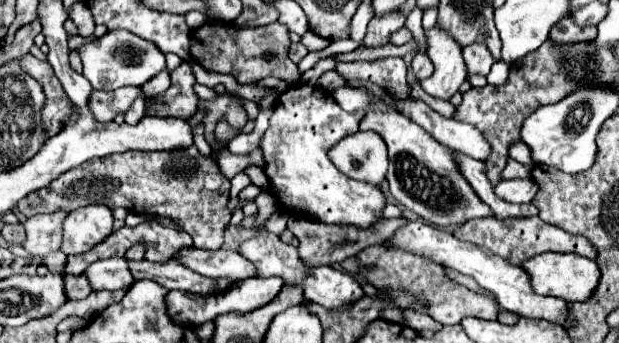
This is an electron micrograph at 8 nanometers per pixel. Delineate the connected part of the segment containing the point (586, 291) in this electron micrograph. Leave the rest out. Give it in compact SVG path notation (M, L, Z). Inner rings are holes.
M542 253L542 255L536 255L528 261L524 261L522 267L528 271L532 287L538 295L560 297L568 303L586 301L588 297L592 297L592 293L596 291L596 285L600 281L598 265L592 259L586 259L576 253Z

